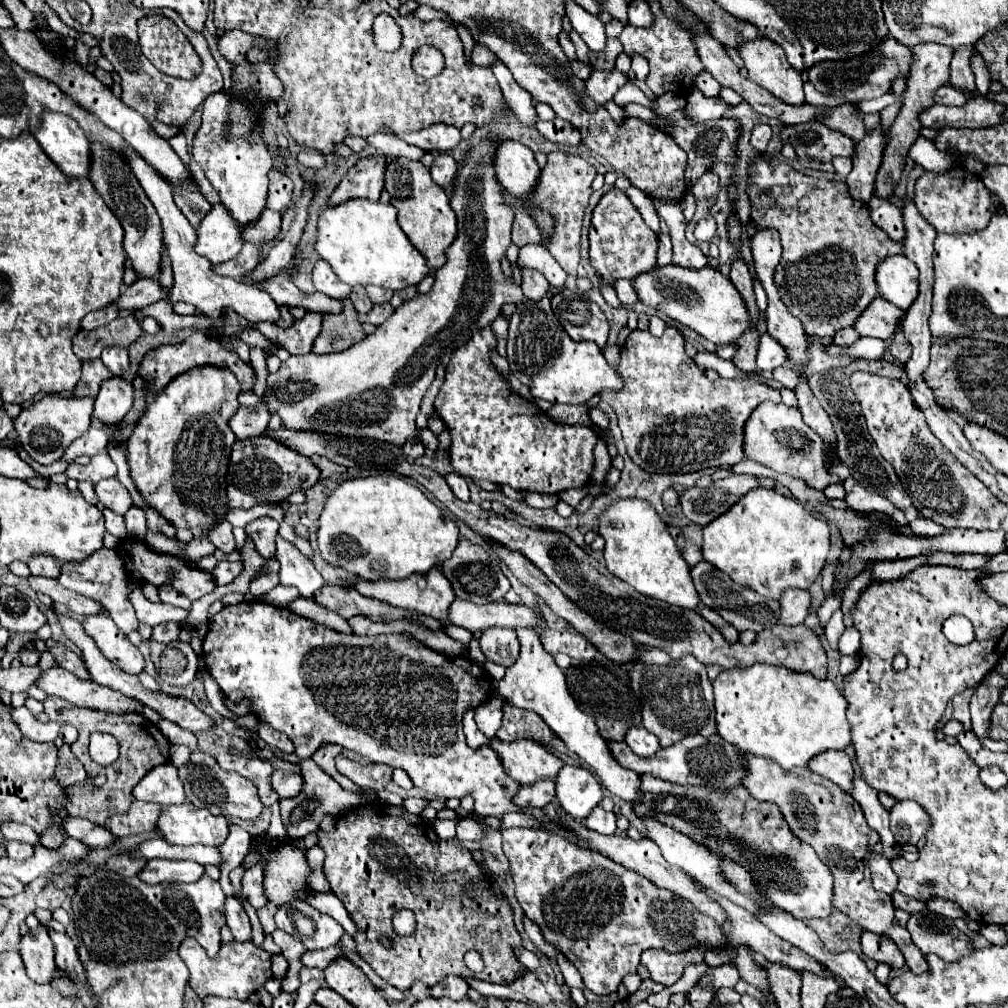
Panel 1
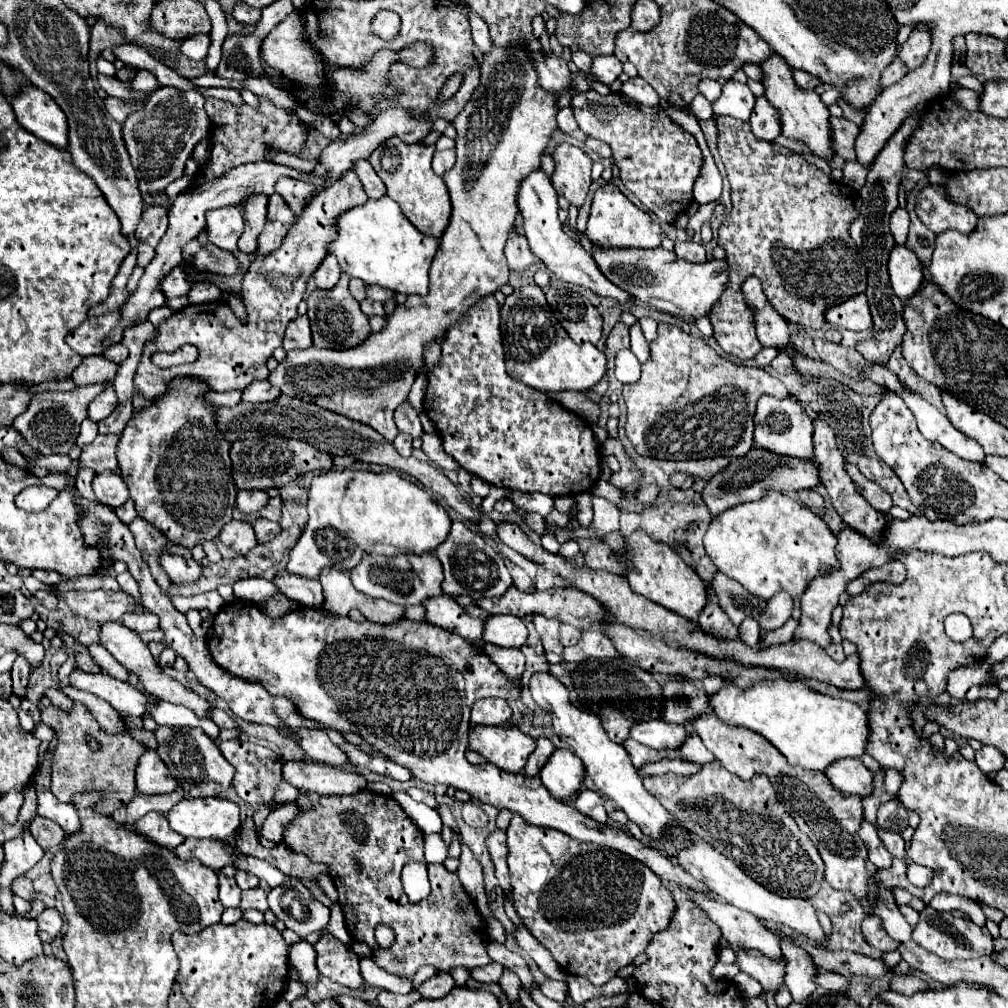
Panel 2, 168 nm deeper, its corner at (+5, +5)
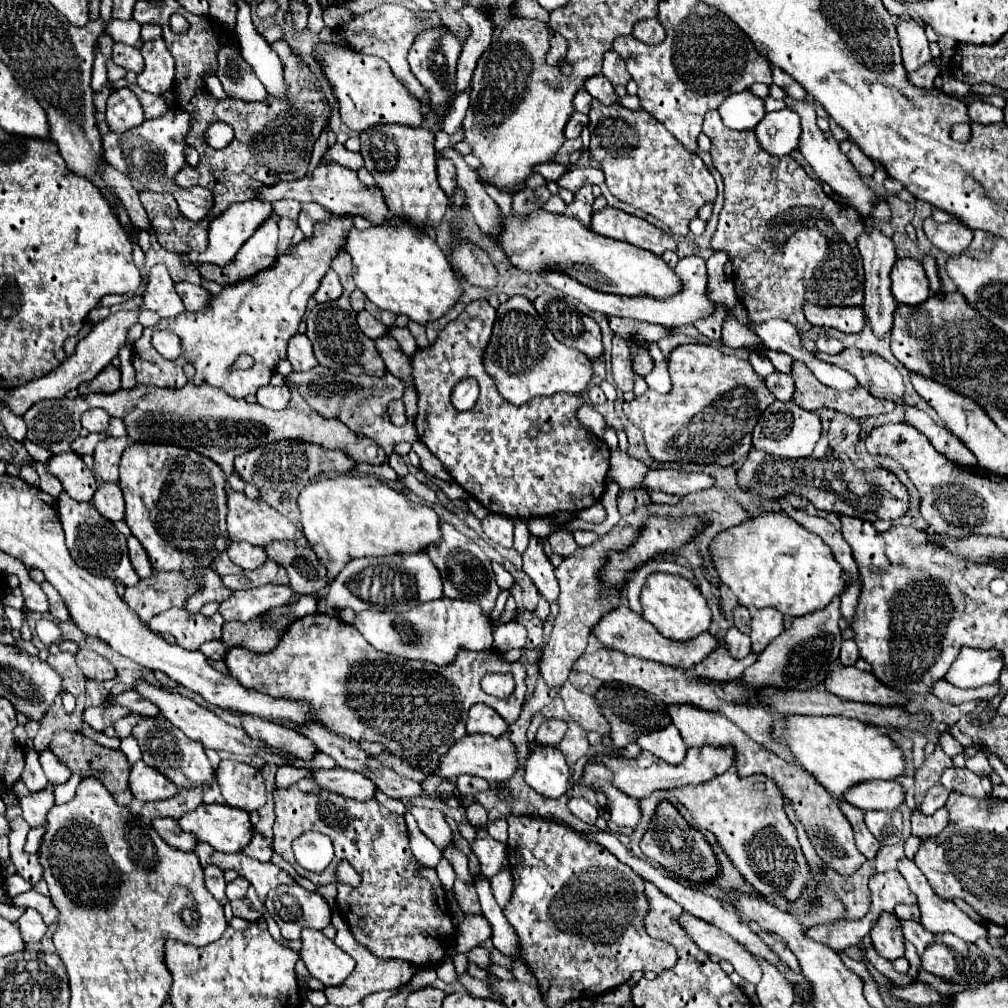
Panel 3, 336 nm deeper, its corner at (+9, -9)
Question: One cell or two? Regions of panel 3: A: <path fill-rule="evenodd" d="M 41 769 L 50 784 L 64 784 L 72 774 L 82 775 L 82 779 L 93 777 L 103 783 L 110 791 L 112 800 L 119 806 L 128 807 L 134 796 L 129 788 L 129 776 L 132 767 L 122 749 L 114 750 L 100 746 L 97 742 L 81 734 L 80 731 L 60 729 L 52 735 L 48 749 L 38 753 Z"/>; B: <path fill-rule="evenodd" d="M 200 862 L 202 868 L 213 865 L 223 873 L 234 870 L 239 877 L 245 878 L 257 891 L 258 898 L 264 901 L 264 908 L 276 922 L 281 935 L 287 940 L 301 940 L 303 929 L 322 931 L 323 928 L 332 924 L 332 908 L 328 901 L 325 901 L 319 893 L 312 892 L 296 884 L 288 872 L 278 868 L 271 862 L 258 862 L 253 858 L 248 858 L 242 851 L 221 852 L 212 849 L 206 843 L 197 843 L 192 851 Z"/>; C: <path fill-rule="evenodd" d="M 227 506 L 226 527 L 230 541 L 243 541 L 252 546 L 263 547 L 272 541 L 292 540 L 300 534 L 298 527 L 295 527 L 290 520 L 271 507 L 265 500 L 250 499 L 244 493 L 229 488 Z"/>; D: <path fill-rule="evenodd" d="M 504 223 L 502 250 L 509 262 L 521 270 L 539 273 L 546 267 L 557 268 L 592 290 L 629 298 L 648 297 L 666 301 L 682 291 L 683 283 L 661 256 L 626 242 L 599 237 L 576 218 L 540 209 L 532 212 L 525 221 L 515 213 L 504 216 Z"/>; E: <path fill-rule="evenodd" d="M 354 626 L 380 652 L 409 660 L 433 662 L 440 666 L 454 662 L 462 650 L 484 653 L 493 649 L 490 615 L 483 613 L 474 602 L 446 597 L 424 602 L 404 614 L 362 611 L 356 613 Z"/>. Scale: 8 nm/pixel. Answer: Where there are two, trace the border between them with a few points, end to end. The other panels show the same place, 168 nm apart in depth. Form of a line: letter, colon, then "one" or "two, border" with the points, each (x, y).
A: two, border (48, 749), (59, 761), (72, 773)
B: two, border (295, 883), (279, 885), (272, 889), (265, 896), (264, 900)
C: one
D: one
E: one

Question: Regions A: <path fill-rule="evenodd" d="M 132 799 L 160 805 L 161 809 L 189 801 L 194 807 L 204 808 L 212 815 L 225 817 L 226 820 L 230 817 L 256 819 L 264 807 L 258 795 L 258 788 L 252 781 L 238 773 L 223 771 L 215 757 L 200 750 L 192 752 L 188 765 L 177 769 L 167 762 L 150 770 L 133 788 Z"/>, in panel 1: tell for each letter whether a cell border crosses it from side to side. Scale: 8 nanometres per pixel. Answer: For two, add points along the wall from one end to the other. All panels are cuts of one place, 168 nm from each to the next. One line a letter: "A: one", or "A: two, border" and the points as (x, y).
A: two, border (178, 769), (177, 773), (183, 786), (186, 800)

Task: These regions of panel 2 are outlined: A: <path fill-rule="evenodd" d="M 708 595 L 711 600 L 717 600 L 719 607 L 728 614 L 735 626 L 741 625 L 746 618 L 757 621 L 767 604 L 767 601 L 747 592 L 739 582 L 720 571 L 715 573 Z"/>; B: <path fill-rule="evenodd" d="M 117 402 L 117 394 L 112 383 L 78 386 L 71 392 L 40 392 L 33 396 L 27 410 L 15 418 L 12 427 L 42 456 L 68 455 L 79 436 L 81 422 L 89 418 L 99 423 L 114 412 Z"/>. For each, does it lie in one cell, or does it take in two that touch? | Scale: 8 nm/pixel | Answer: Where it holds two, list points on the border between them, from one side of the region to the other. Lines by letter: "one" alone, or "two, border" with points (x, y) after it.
A: one
B: two, border (105, 384), (87, 405), (86, 415), (88, 417)

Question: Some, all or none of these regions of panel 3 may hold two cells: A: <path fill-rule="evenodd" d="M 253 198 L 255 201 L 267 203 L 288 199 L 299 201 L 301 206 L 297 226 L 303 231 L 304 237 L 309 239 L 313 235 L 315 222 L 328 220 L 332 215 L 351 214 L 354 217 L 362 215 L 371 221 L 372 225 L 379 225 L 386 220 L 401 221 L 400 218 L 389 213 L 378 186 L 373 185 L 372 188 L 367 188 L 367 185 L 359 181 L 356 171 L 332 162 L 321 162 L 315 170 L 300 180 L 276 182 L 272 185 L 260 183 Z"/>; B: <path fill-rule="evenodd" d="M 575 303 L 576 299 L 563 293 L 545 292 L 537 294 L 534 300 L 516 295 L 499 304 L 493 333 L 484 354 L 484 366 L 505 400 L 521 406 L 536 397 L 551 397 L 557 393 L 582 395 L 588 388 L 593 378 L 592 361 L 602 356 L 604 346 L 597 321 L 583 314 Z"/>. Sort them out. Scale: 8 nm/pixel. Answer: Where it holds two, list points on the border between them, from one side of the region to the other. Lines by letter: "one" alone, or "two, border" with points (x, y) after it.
A: two, border (301, 203), (304, 201), (316, 201), (332, 214)
B: two, border (532, 300), (536, 312), (550, 332), (592, 360)

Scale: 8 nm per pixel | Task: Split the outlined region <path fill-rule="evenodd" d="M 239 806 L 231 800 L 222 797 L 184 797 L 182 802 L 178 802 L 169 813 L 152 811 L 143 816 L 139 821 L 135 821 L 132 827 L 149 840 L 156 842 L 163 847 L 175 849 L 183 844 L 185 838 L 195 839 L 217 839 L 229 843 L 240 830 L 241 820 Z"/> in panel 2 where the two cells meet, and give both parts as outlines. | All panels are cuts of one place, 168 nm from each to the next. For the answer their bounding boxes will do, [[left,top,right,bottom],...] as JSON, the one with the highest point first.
[[166,797,241,843],[132,811,185,849]]

